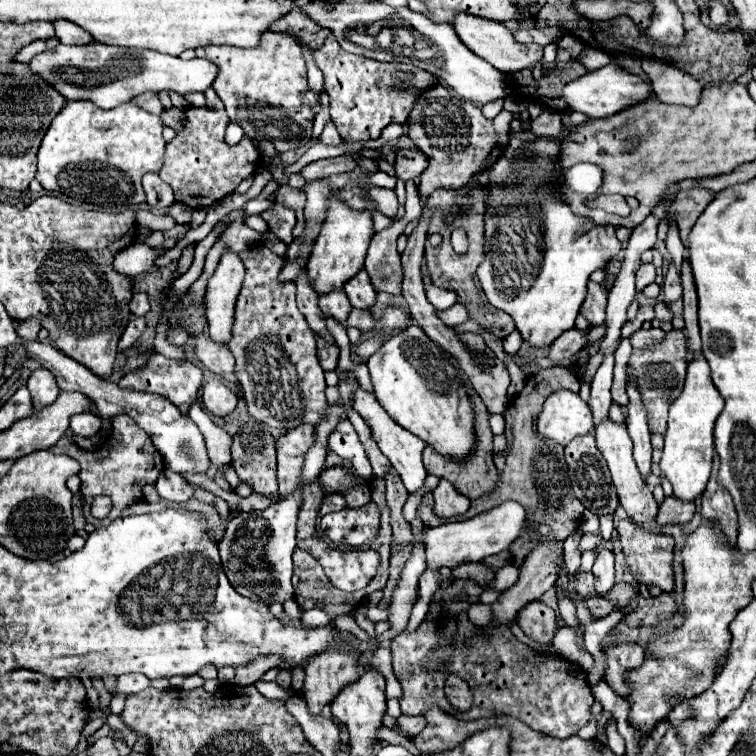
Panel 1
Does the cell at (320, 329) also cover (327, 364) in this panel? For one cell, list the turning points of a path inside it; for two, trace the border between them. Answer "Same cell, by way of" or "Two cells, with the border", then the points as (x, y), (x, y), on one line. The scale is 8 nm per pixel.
Two cells, with the border (315, 335), (321, 336), (330, 344), (334, 345), (335, 343)

